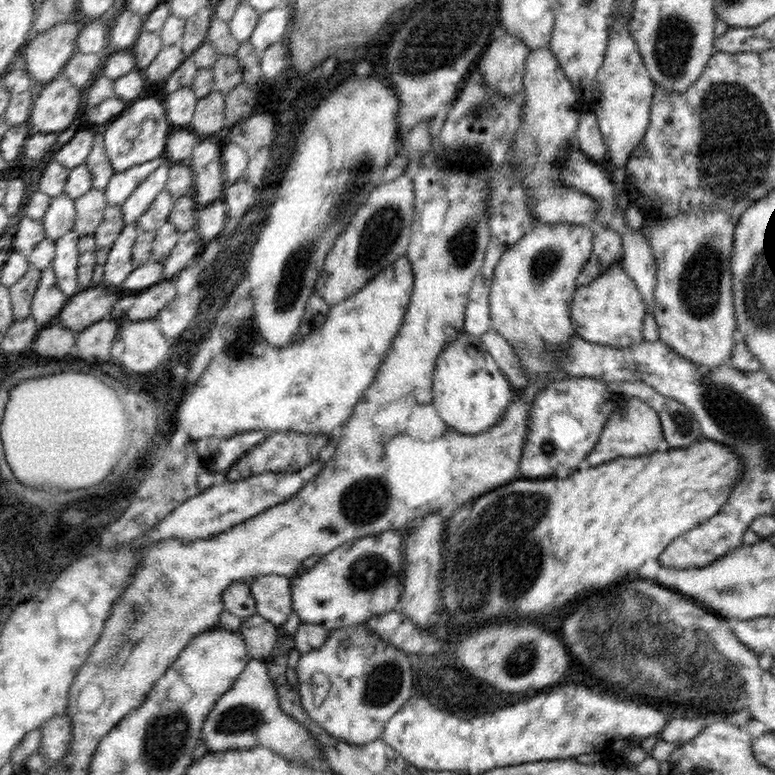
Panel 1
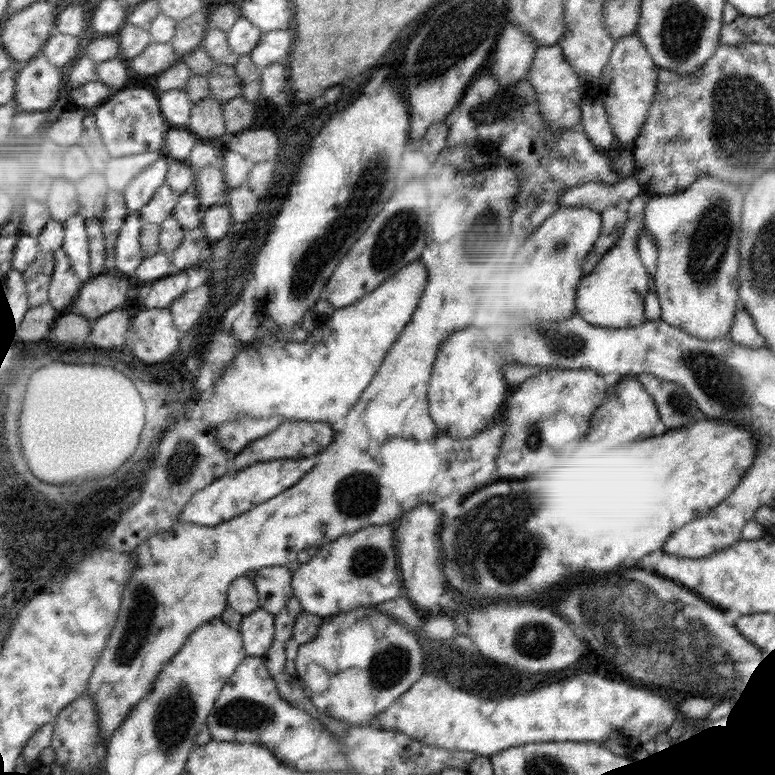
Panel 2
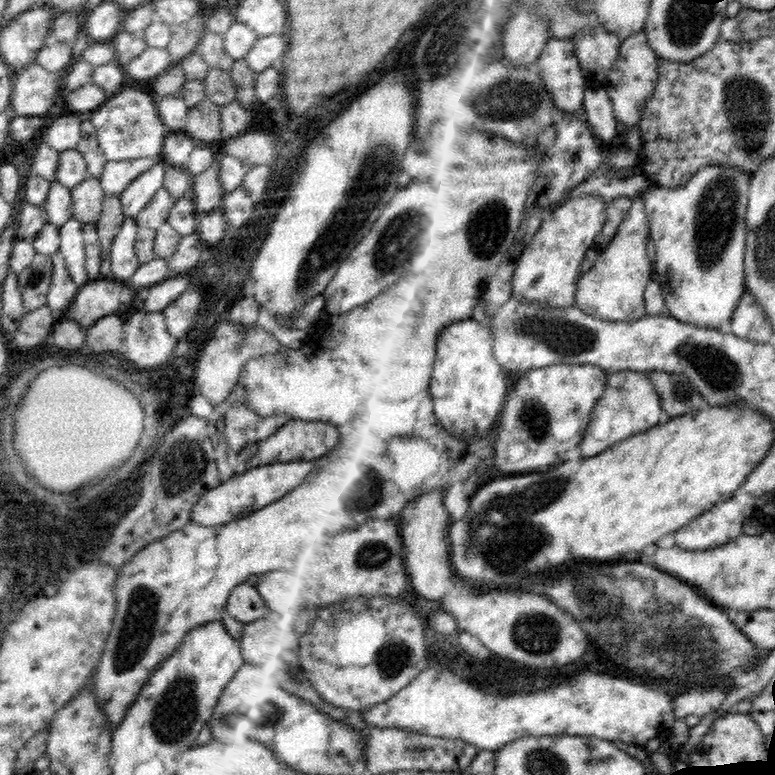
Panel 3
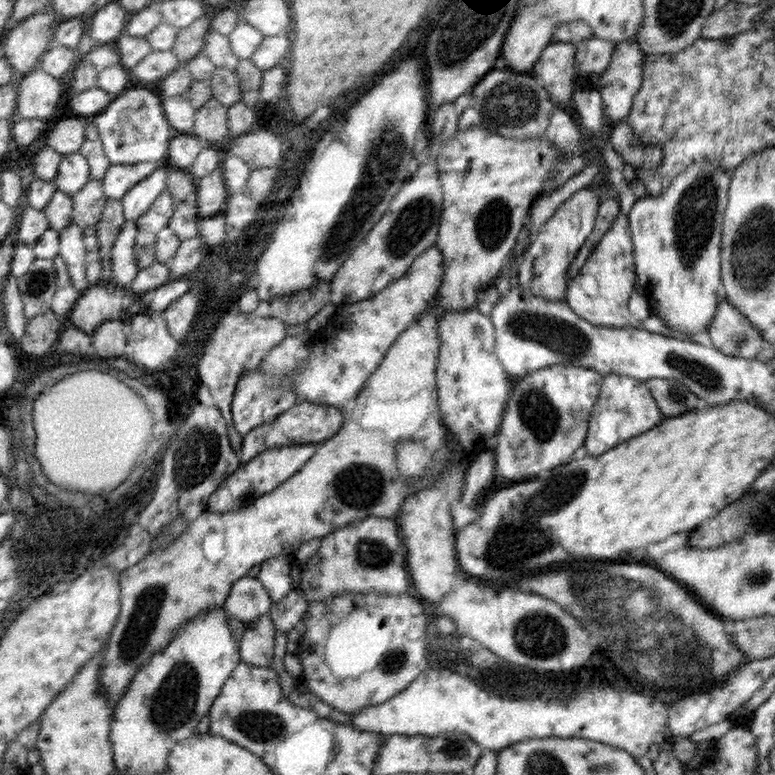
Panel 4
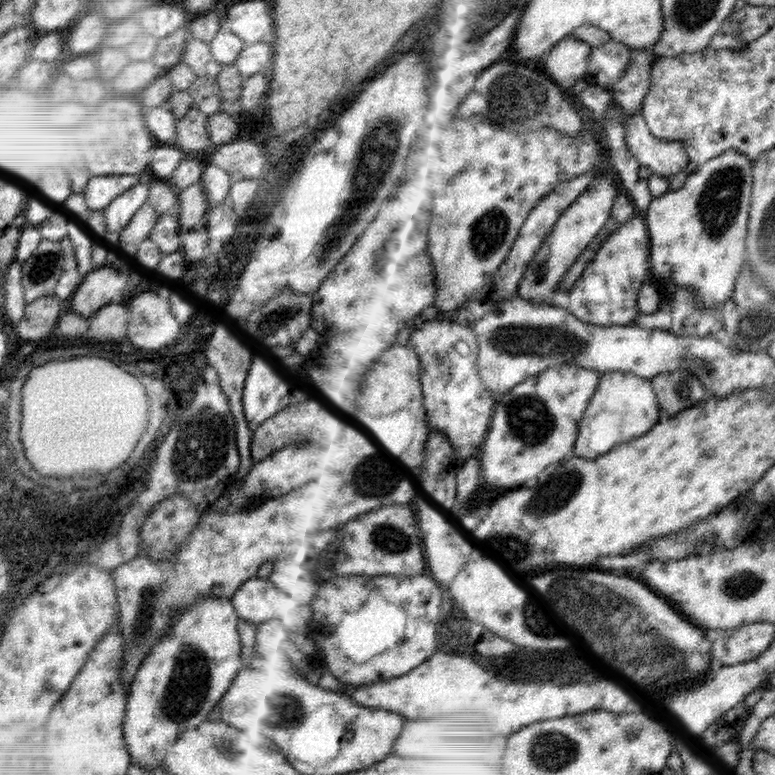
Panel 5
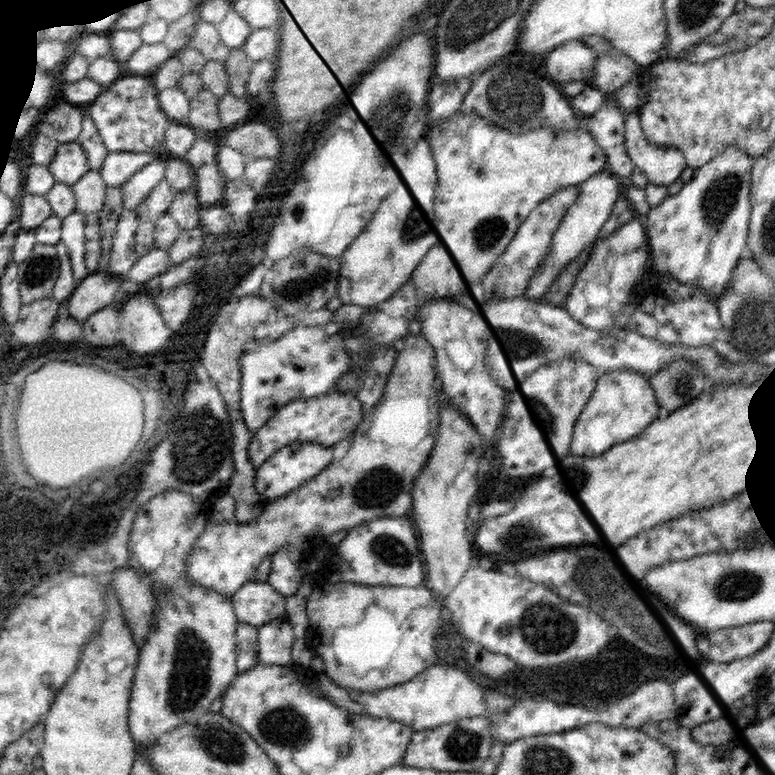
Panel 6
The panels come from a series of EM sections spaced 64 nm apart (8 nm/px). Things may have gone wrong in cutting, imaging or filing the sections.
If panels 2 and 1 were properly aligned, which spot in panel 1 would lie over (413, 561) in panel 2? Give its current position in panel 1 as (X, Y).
(421, 569)

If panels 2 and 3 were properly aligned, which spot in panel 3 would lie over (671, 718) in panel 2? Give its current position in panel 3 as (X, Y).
(673, 713)

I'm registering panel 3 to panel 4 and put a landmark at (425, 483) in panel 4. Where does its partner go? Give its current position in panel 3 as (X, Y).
(426, 481)

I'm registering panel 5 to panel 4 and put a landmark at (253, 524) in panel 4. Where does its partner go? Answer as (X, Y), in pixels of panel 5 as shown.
(260, 526)

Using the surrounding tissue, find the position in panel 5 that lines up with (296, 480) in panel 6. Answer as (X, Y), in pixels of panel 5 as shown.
(300, 479)

